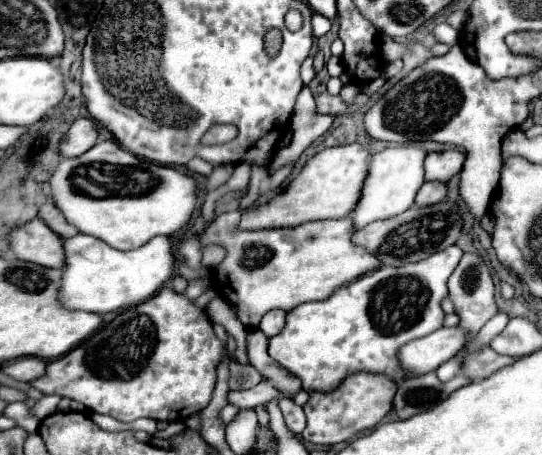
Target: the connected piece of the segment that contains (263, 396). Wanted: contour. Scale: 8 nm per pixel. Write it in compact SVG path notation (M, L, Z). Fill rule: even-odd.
M262 380L258 386L254 386L250 390L230 392L228 400L230 400L230 404L236 404L240 408L256 408L256 406L268 404L270 400L276 400L278 396L280 396L278 394L278 388L276 386L270 386L270 382Z

